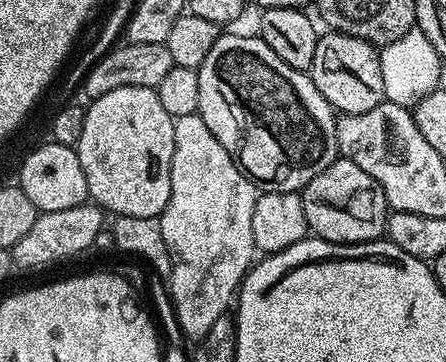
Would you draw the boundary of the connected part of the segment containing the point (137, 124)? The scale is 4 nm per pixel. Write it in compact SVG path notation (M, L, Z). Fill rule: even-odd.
M116 87L116 91L108 91L108 95L95 97L89 104L85 106L84 131L80 131L76 146L80 167L84 167L84 179L88 179L89 200L107 214L112 213L115 218L161 217L164 207L168 207L172 191L175 118L170 117L168 111L164 111L164 103L160 103L157 88Z

